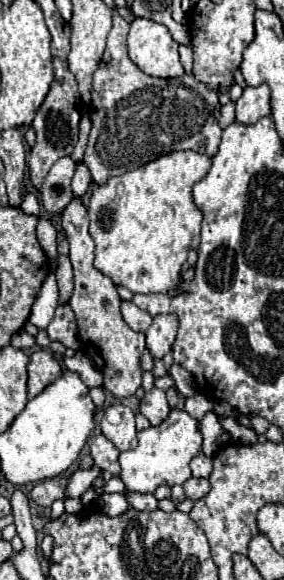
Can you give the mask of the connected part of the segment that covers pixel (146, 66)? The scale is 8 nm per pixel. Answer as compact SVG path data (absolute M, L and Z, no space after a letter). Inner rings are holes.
M135 17L127 37L131 61L153 77L181 77L183 65L179 61L177 43L165 25L151 19Z

